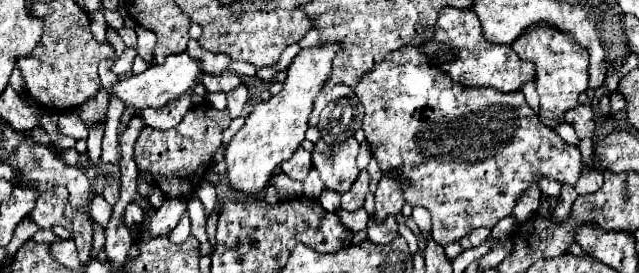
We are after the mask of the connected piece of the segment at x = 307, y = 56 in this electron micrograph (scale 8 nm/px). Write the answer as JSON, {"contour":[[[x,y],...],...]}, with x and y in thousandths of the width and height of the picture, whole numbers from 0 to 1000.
{"contour":[[[520,154],[469,183],[469,198],[448,256],[444,322],[438,330],[438,344],[426,352],[423,366],[410,366],[397,388],[397,403],[385,432],[385,454],[360,513],[351,564],[357,601],[357,659],[366,696],[382,711],[407,703],[432,630],[435,601],[451,586],[469,542],[482,476],[482,432],[488,410],[491,359],[516,286],[520,220],[529,198],[529,176],[532,161]]]}

